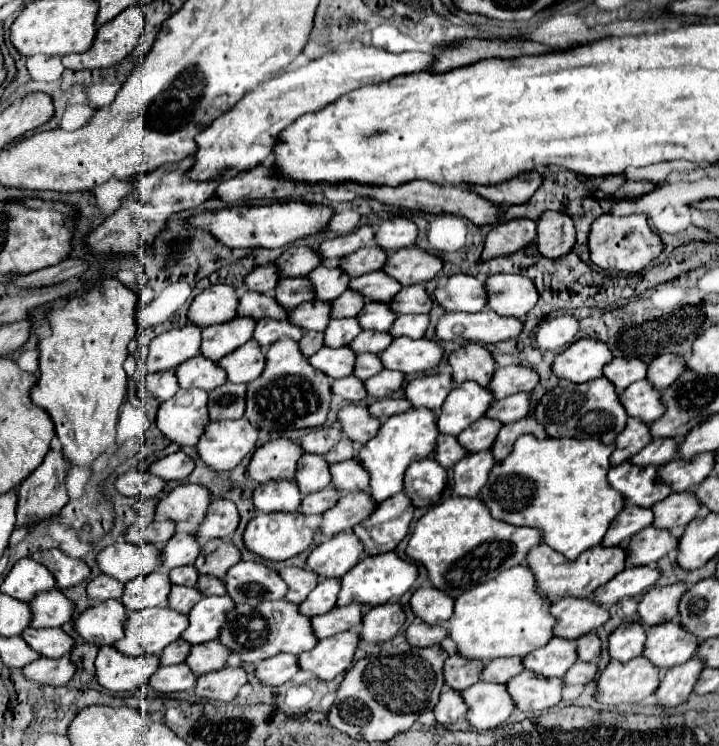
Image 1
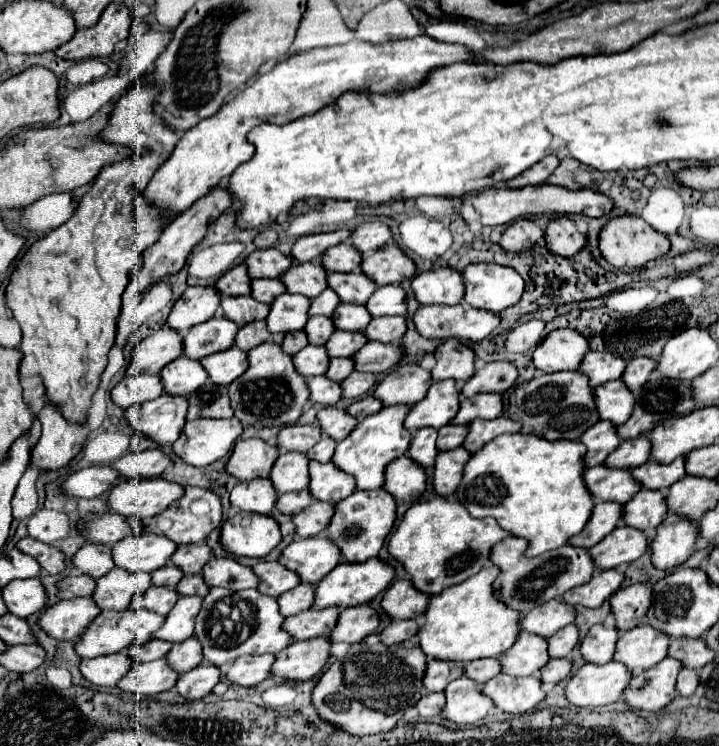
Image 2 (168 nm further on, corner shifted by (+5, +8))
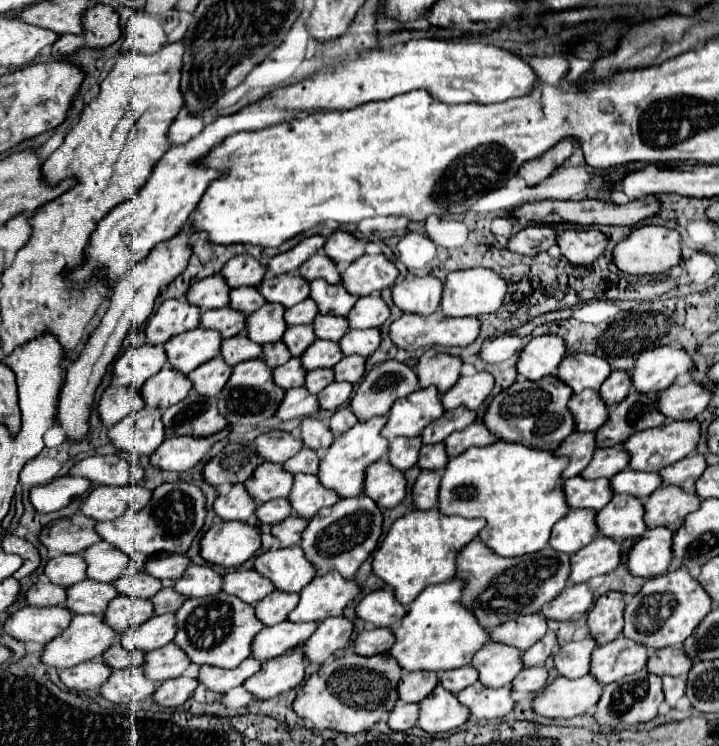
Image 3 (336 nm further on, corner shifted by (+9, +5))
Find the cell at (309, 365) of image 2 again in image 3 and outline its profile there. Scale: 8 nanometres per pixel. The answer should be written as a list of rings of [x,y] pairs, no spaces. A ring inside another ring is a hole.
[[[290,358],[284,366],[278,366],[272,372],[274,384],[280,386],[282,390],[290,390],[290,388],[302,386],[304,374],[306,374],[306,370],[300,370],[300,360],[298,358]]]

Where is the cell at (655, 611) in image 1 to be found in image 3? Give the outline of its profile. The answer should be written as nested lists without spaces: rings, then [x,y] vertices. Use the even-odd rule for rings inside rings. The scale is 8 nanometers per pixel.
[[[606,592],[594,602],[592,610],[588,612],[586,624],[596,644],[606,644],[612,642],[616,636],[620,636],[624,622],[622,614],[624,614],[624,600],[620,592]]]

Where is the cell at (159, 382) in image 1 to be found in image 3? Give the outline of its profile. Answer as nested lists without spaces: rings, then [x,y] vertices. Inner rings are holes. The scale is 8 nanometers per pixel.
[[[106,388],[100,402],[98,402],[98,416],[100,422],[110,428],[116,422],[120,422],[124,416],[128,416],[130,412],[138,410],[140,406],[144,406],[142,398],[138,394],[134,394],[130,388]]]

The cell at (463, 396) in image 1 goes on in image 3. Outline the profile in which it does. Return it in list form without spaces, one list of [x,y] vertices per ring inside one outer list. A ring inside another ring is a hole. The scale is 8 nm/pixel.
[[[434,386],[414,390],[412,394],[392,404],[388,412],[388,422],[382,428],[382,436],[388,440],[398,436],[420,436],[420,430],[424,430],[428,422],[440,418],[440,414],[444,414],[444,408],[440,406],[440,392]]]

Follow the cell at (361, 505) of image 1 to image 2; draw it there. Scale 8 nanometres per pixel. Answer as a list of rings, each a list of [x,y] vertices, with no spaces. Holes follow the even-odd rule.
[[[314,501],[310,507],[306,507],[304,511],[300,511],[298,515],[294,515],[294,525],[296,525],[296,533],[300,537],[316,537],[322,535],[334,515],[334,505],[336,503],[320,503]]]

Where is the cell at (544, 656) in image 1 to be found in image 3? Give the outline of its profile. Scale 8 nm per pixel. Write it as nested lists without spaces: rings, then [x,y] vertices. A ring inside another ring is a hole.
[[[486,642],[470,660],[470,666],[478,670],[478,680],[488,688],[502,688],[516,678],[524,668],[520,660],[520,650],[512,646],[500,646]]]

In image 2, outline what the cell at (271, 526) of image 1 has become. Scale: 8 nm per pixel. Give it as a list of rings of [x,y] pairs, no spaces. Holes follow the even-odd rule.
[[[236,513],[222,525],[220,541],[232,555],[266,557],[282,541],[282,533],[270,515]]]

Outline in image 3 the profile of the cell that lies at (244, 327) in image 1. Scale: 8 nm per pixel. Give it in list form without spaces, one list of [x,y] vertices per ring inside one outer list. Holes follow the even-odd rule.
[[[202,326],[178,334],[164,344],[168,366],[172,370],[188,374],[202,362],[216,358],[220,354],[220,342],[220,334],[216,334],[214,330],[204,330]]]

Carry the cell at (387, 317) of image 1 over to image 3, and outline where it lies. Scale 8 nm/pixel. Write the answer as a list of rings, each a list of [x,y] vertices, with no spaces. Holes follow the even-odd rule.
[[[318,314],[318,316],[314,318],[314,322],[312,322],[312,328],[314,328],[316,338],[338,342],[338,340],[346,334],[348,324],[344,322],[344,318],[336,318],[336,316],[322,316],[322,314]]]

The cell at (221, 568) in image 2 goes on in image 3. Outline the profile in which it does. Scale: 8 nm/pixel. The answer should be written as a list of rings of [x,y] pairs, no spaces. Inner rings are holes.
[[[190,564],[186,572],[174,580],[170,586],[186,596],[186,598],[200,598],[200,596],[212,596],[220,592],[220,574],[216,574],[210,566],[196,566]]]

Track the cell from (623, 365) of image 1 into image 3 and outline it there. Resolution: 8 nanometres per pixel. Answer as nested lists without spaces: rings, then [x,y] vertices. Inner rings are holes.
[[[570,354],[562,358],[556,378],[570,386],[574,394],[578,394],[586,388],[598,390],[610,372],[612,368],[604,358],[594,354]]]

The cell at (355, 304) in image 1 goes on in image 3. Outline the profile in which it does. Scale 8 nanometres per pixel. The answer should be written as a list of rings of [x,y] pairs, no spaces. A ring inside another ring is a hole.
[[[306,298],[304,302],[288,308],[284,312],[284,320],[288,326],[296,326],[296,324],[312,324],[312,318],[316,318],[316,304]]]

